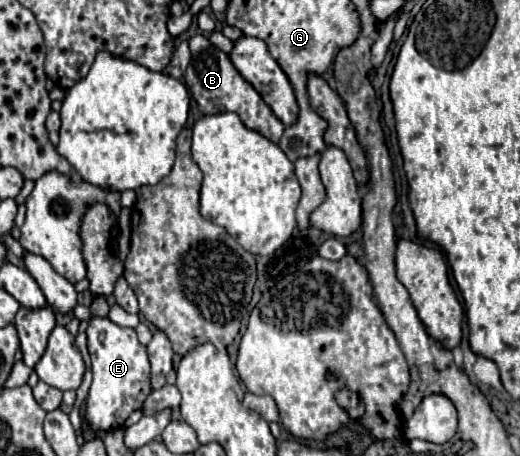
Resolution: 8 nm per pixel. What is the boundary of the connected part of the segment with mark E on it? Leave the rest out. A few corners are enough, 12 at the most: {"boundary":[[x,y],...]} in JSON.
{"boundary":[[88,324],[86,422],[124,428],[150,396],[150,362],[134,328]]}

